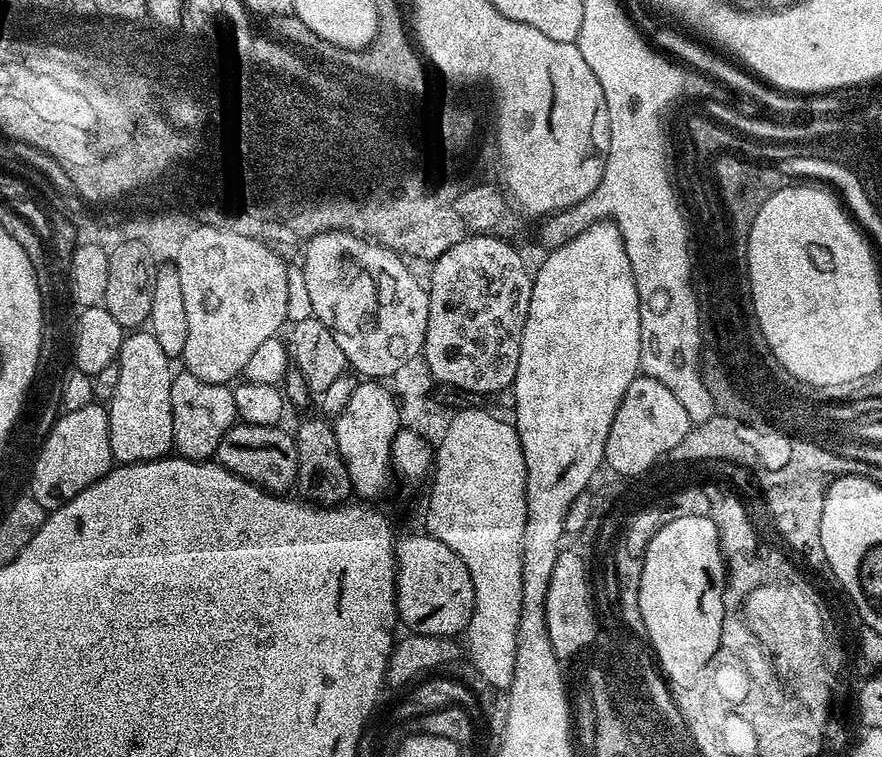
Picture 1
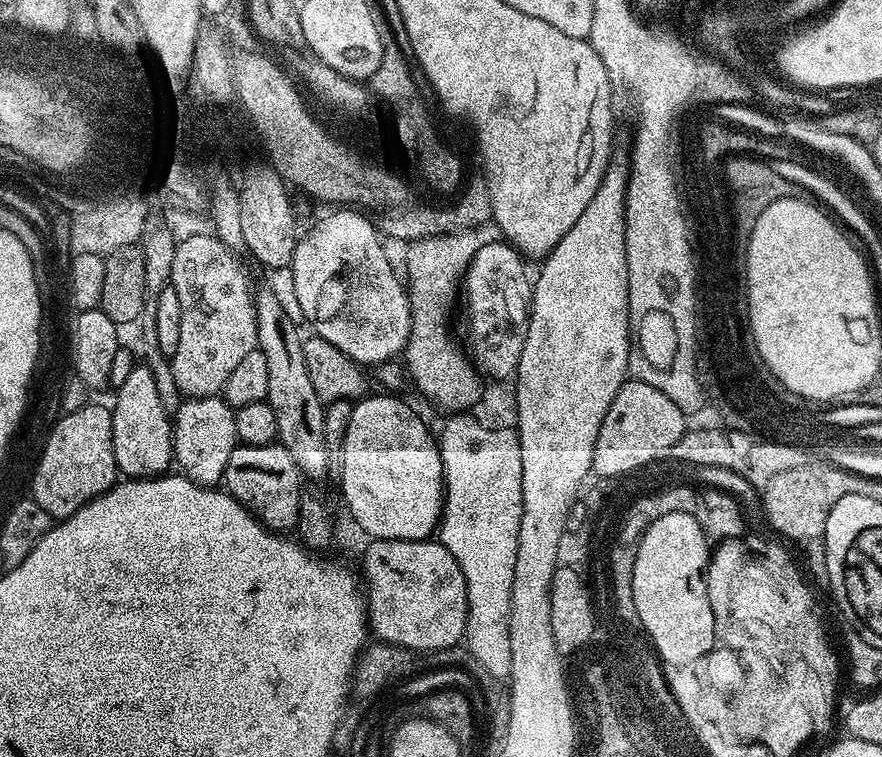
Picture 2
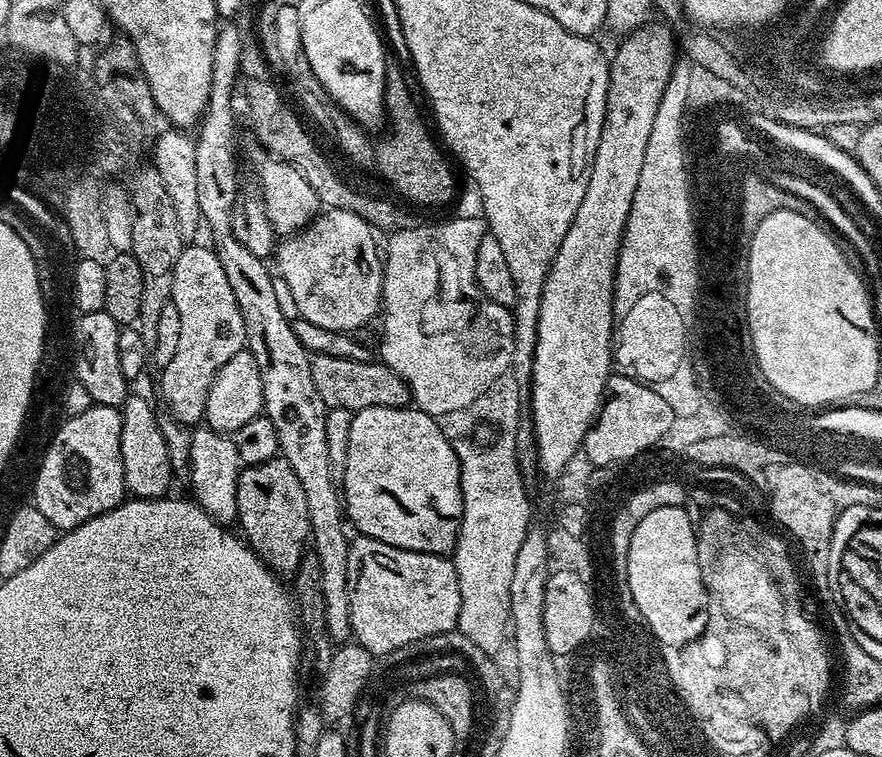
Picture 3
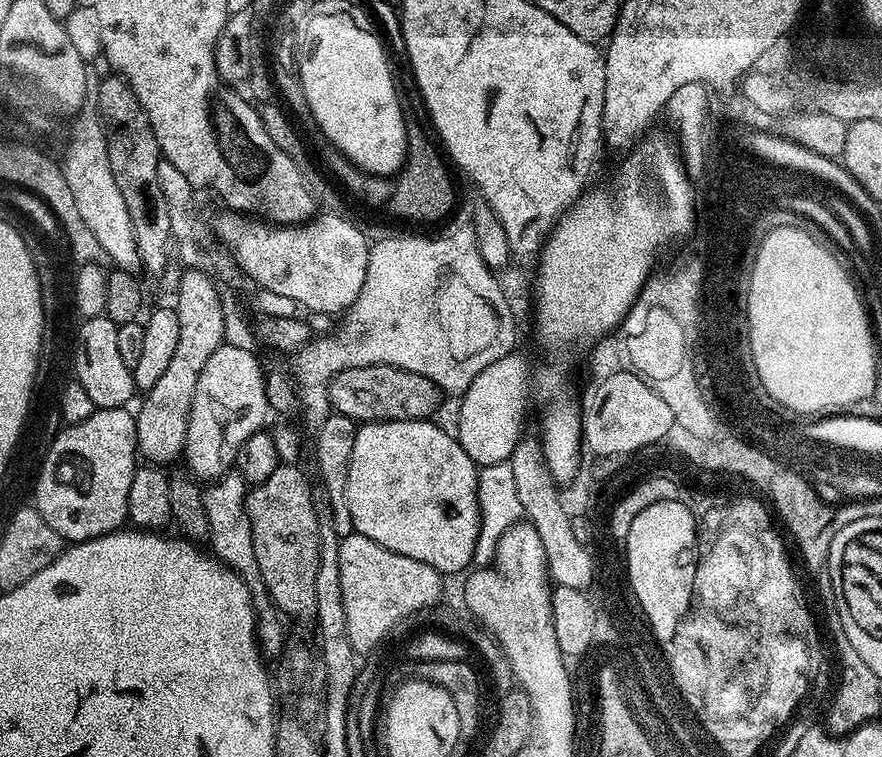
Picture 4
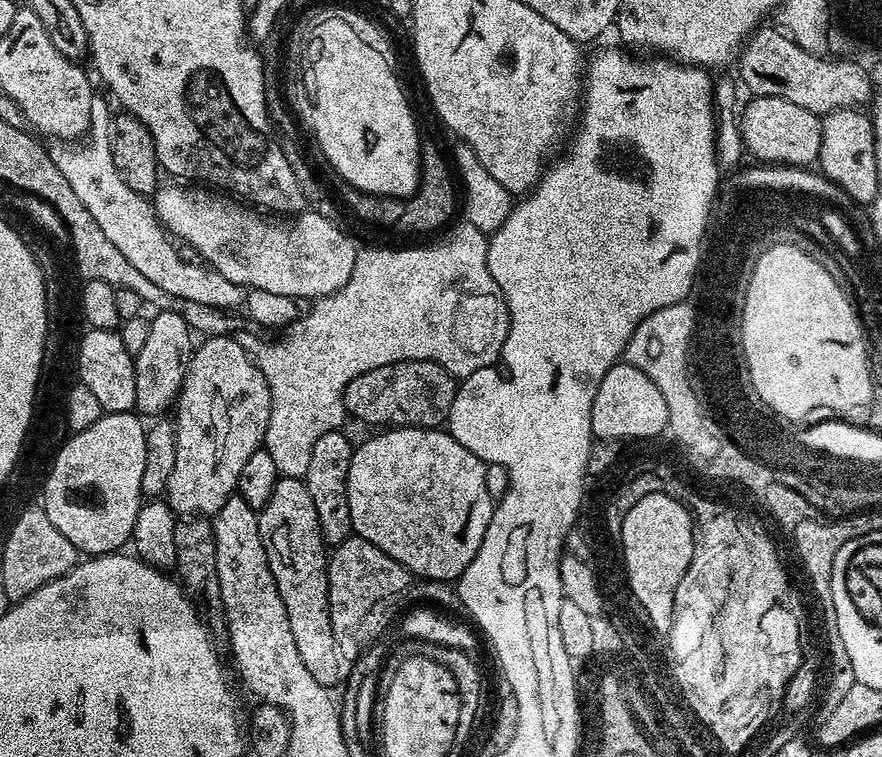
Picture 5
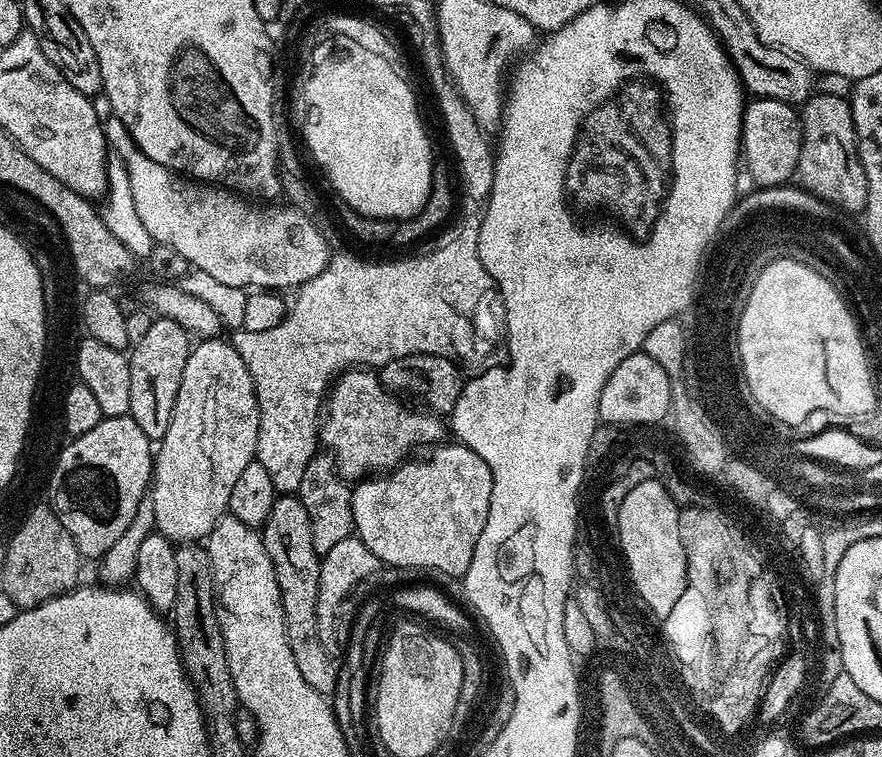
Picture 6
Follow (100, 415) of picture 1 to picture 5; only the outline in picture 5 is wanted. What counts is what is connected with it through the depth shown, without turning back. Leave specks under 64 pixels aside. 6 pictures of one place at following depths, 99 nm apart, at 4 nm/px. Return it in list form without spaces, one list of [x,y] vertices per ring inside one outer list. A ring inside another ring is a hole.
[[[135,411],[130,412],[110,412],[100,417],[98,422],[94,422],[94,426],[90,426],[86,430],[69,435],[67,439],[59,445],[57,450],[56,472],[52,472],[51,478],[48,480],[48,499],[46,510],[46,518],[50,518],[50,522],[54,522],[54,526],[58,526],[58,530],[62,530],[62,534],[66,534],[66,538],[70,538],[70,542],[76,548],[77,553],[83,554],[85,557],[104,556],[107,552],[119,552],[127,545],[132,538],[134,530],[134,518],[138,518],[138,510],[142,503],[142,470],[146,470],[146,438],[144,437],[146,424],[143,419]]]

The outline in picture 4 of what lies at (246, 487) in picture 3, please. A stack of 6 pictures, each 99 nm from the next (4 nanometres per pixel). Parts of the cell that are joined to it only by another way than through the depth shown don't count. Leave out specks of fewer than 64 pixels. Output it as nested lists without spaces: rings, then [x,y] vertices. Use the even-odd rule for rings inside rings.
[[[281,462],[266,478],[266,482],[249,487],[244,500],[246,514],[250,518],[250,530],[254,534],[254,558],[258,558],[260,581],[266,586],[268,595],[277,612],[296,620],[311,621],[316,614],[314,582],[318,579],[318,550],[320,549],[320,516],[312,505],[312,488],[304,472],[292,462]]]

